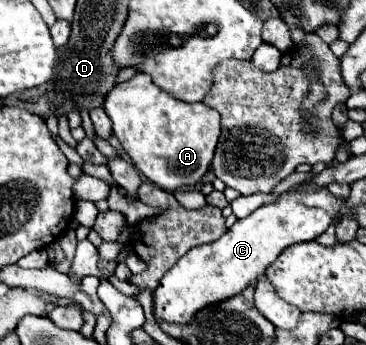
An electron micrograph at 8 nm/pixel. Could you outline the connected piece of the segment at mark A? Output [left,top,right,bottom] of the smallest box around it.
[104,73,220,191]

